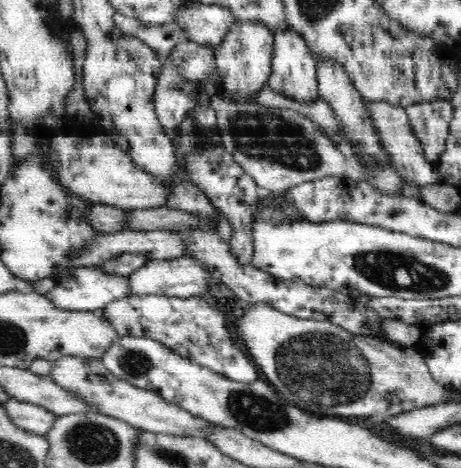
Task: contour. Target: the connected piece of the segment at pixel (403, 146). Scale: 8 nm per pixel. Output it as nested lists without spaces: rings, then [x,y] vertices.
[[[369,102],[369,104],[370,112],[371,115],[374,116],[374,123],[377,127],[382,146],[385,147],[387,153],[394,159],[405,183],[411,182],[411,185],[424,188],[428,185],[441,182],[438,163],[427,160],[427,157],[423,155],[421,141],[419,141],[411,130],[411,123],[406,116],[406,111],[402,107],[392,106],[385,102]]]

